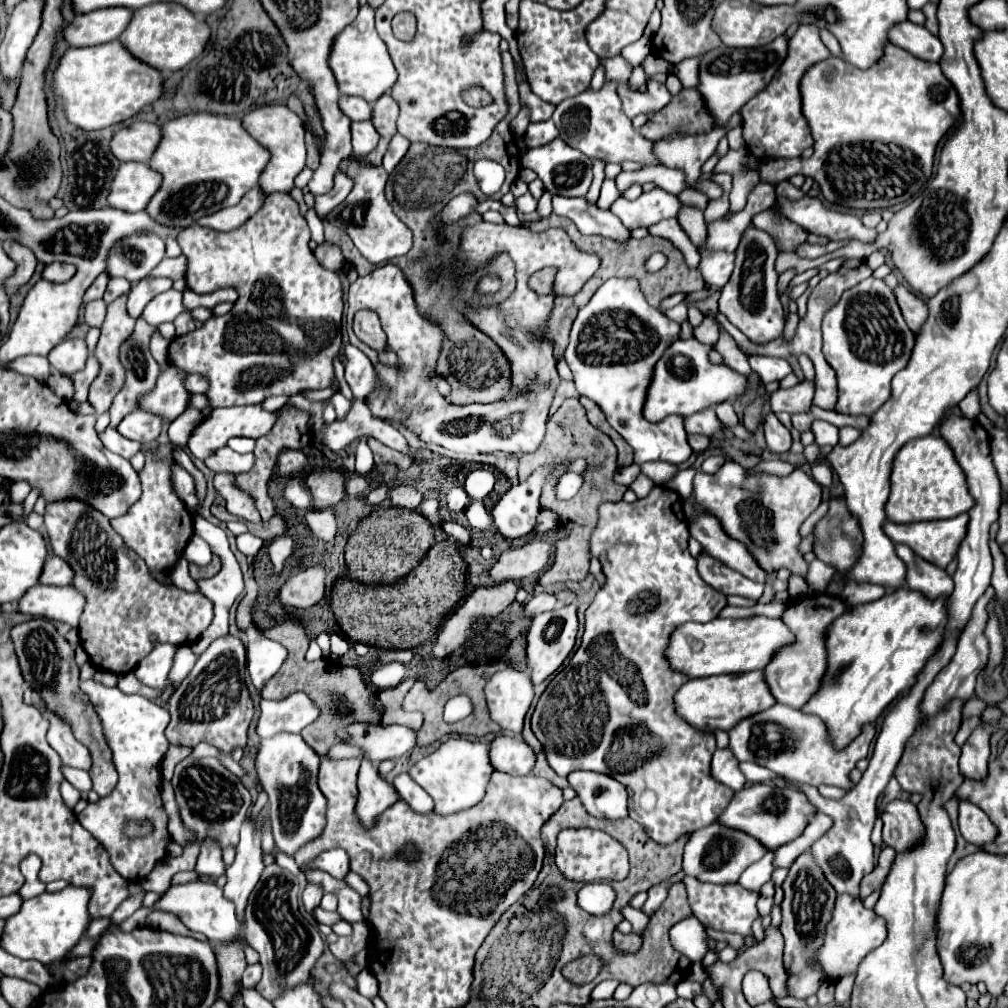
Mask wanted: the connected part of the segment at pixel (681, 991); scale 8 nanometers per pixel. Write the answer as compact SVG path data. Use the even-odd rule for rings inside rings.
M681 981L677 985L677 995L683 997L683 999L693 999L697 995L703 995L703 985L697 983L697 981Z

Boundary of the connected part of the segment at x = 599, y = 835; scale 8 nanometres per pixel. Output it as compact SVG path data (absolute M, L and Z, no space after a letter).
M565 829L557 839L557 867L571 881L622 881L630 870L626 849L597 829Z

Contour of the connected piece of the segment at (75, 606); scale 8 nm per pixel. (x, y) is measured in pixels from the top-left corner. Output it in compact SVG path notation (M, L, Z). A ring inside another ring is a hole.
M35 585L19 601L19 611L35 617L63 621L77 629L85 601L87 601L85 595L81 591L75 591L73 585L67 587Z

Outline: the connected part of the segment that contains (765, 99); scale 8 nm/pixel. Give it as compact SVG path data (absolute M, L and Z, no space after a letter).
M803 23L795 31L795 35L789 39L789 53L783 61L783 67L779 67L779 73L775 79L767 85L765 91L755 95L751 101L747 101L741 109L743 115L743 137L747 141L747 149L751 155L755 155L759 161L765 159L779 159L779 157L799 157L803 149L813 145L809 123L801 111L801 89L799 83L807 69L811 69L815 63L821 63L823 59L829 59L831 53L823 45L819 37L819 27L813 23Z

